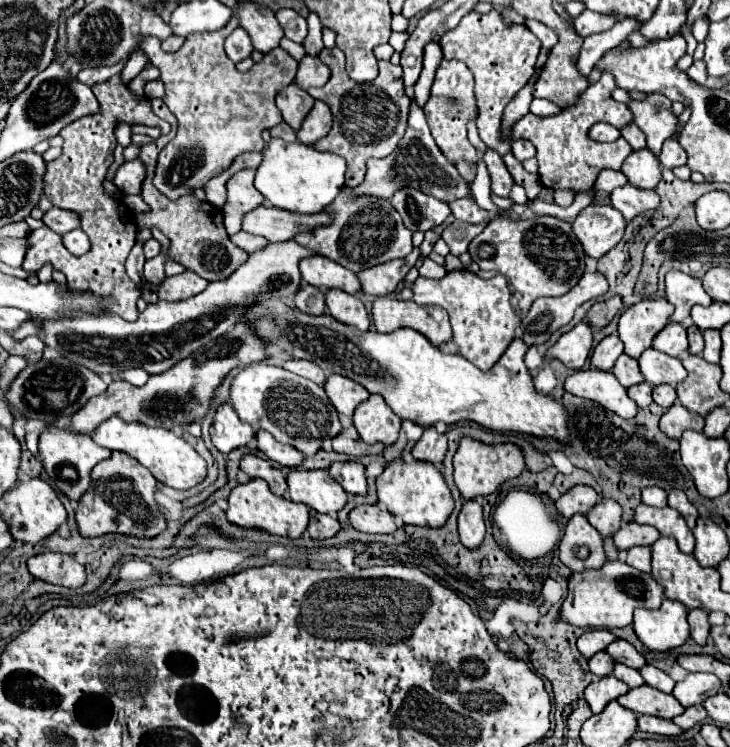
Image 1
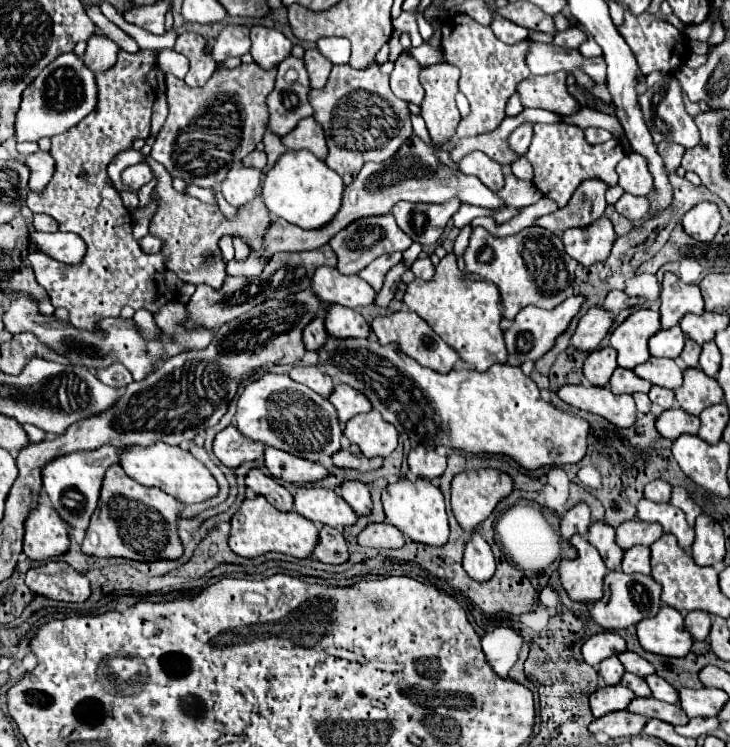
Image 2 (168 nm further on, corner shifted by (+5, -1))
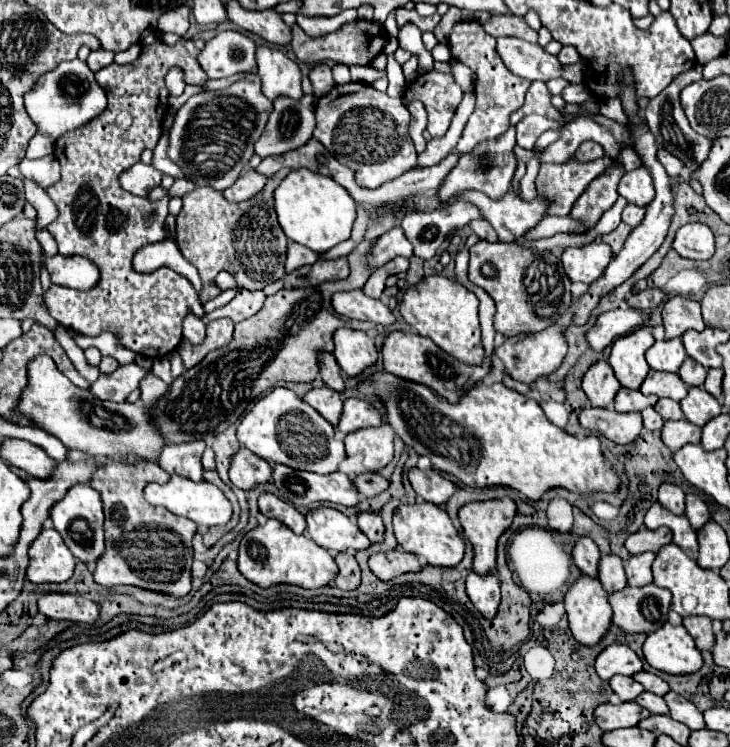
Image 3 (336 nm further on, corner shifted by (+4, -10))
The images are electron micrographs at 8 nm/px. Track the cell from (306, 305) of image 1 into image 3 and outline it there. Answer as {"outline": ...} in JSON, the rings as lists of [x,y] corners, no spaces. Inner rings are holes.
{"outline":[[[322,354],[320,356],[320,376],[326,386],[330,386],[336,392],[344,392],[344,378],[340,372],[340,366],[334,362],[332,354]]]}

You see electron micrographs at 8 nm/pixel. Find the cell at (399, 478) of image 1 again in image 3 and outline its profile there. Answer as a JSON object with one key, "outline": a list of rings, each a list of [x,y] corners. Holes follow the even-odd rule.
{"outline":[[[428,502],[424,504],[412,504],[412,506],[400,506],[394,512],[394,534],[398,544],[416,556],[422,556],[426,564],[430,566],[442,566],[442,568],[454,568],[462,562],[466,542],[458,534],[456,526],[448,518],[448,514],[440,506],[432,506]]]}

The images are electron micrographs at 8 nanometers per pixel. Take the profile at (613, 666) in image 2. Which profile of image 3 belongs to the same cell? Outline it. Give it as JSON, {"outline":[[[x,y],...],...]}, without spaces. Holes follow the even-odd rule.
{"outline":[[[624,676],[610,678],[610,686],[622,702],[634,702],[644,692],[644,686],[640,686],[634,678],[624,678]]]}

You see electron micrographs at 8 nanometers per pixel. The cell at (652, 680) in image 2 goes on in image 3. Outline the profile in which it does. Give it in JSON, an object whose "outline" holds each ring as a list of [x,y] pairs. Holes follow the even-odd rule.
{"outline":[[[668,692],[664,696],[668,708],[670,708],[670,716],[682,724],[686,724],[690,730],[702,730],[706,728],[704,724],[704,718],[702,718],[702,712],[686,698],[682,698],[680,694],[676,692]]]}

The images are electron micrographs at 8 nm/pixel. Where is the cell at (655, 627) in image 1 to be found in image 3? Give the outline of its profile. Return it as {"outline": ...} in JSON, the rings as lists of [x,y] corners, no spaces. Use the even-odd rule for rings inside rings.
{"outline":[[[666,622],[660,630],[648,634],[644,642],[646,662],[666,674],[692,674],[702,668],[702,654],[694,646],[684,626]]]}

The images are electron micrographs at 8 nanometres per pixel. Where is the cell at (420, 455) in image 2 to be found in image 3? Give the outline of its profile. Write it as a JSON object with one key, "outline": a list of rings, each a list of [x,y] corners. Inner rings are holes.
{"outline":[[[412,468],[408,478],[418,498],[422,498],[424,502],[436,504],[436,506],[444,506],[456,490],[456,486],[450,480],[446,480],[444,476],[440,476],[434,470]]]}

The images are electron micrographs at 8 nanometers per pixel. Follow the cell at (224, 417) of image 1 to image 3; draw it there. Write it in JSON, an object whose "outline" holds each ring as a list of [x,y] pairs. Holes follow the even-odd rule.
{"outline":[[[238,450],[230,466],[230,482],[248,492],[258,484],[266,484],[272,478],[272,466],[262,458],[256,458],[250,450]]]}

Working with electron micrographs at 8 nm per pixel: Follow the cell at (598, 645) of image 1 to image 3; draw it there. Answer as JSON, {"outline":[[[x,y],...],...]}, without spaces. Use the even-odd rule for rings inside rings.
{"outline":[[[612,644],[596,658],[596,672],[602,680],[610,680],[616,674],[634,676],[640,670],[642,670],[640,658],[632,648],[624,644]]]}

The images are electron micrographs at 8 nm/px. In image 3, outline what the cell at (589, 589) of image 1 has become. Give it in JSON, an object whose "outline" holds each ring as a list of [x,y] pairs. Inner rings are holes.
{"outline":[[[646,584],[614,594],[614,624],[624,632],[654,632],[668,622],[670,592]]]}

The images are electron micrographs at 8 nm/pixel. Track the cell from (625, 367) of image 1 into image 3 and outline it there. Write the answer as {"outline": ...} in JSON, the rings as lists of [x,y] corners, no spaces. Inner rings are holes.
{"outline":[[[620,388],[614,400],[614,410],[616,412],[640,412],[648,406],[654,406],[656,402],[658,402],[658,396],[644,396],[638,390]]]}

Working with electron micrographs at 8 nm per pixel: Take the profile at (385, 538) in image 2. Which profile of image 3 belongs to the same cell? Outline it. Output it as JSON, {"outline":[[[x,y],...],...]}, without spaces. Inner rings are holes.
{"outline":[[[398,546],[392,552],[374,554],[370,558],[370,570],[376,574],[378,580],[388,582],[388,580],[394,580],[406,572],[420,572],[422,562],[418,560],[418,556],[408,554],[408,552],[400,550],[400,546]]]}

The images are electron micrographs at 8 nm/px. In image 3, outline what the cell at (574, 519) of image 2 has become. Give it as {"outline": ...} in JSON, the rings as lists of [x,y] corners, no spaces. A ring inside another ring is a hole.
{"outline":[[[580,538],[578,544],[572,550],[574,564],[580,568],[582,574],[590,578],[598,578],[598,560],[600,560],[600,550],[590,538]]]}

